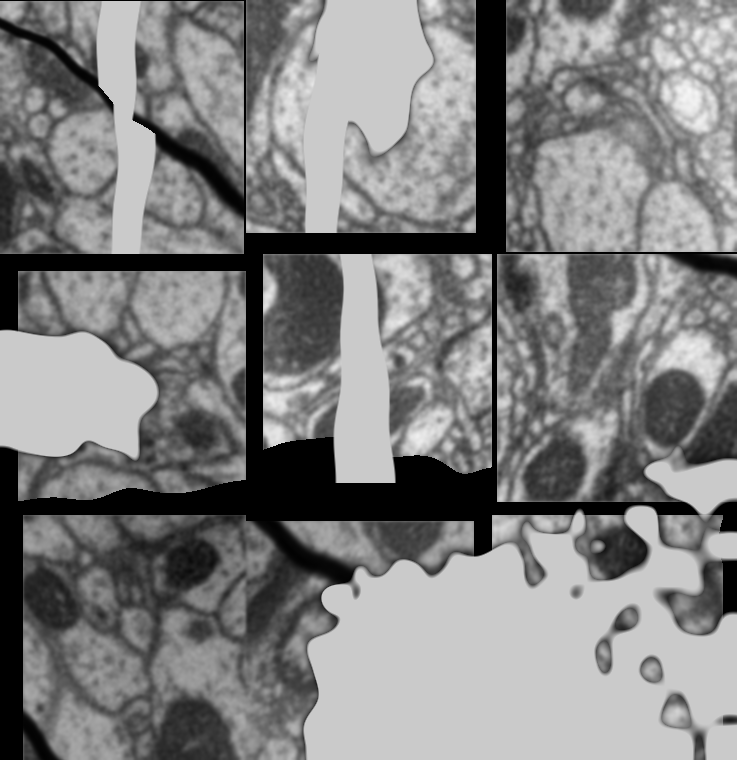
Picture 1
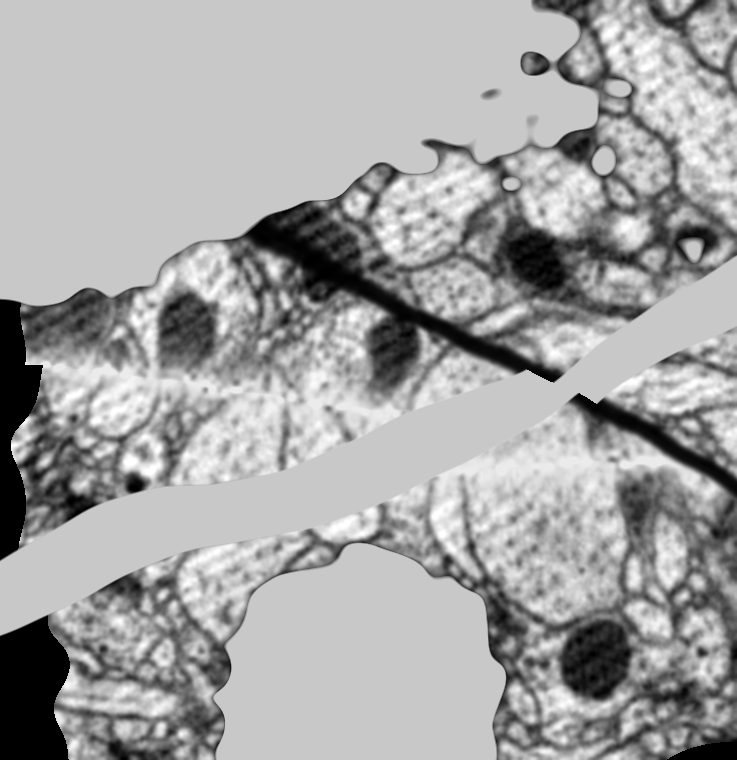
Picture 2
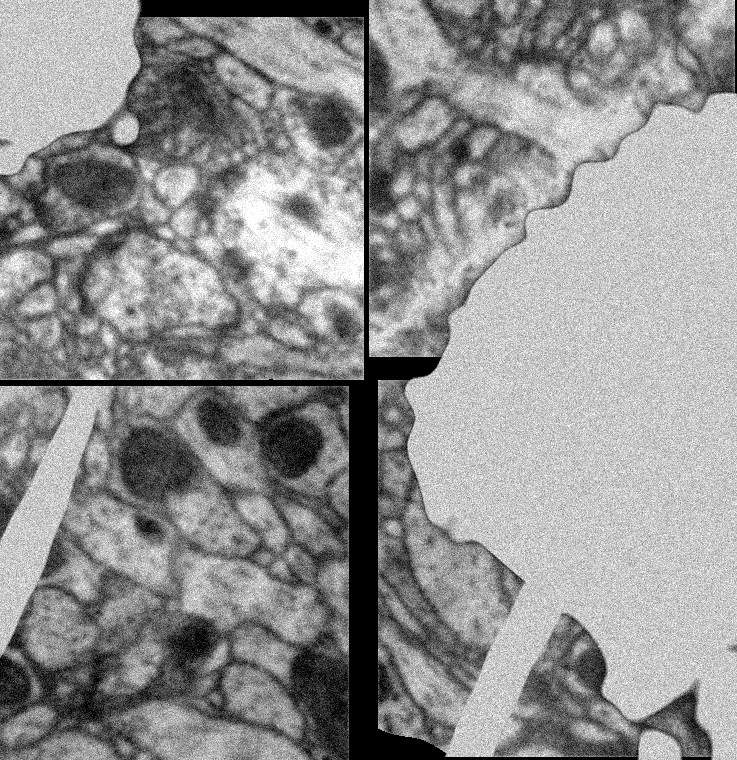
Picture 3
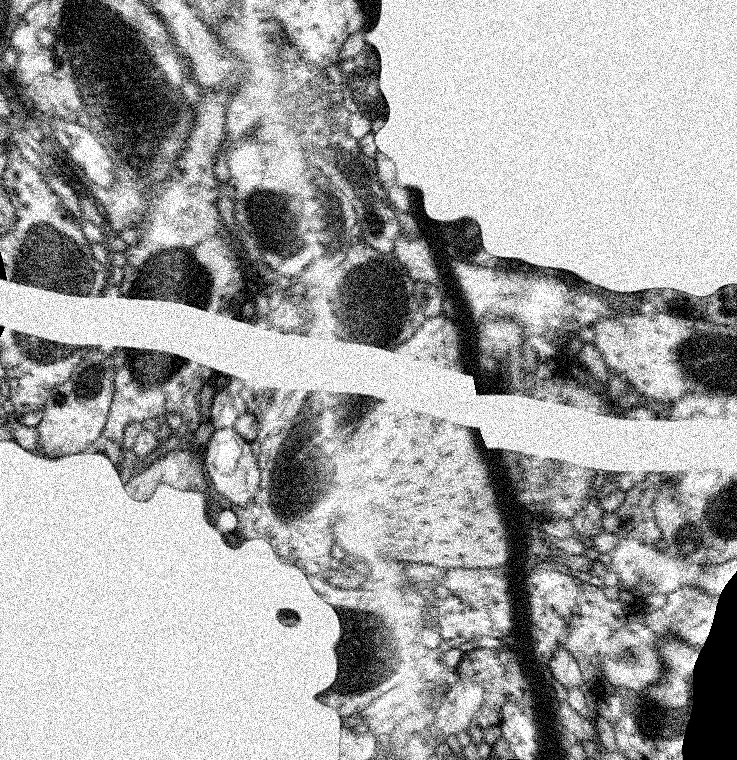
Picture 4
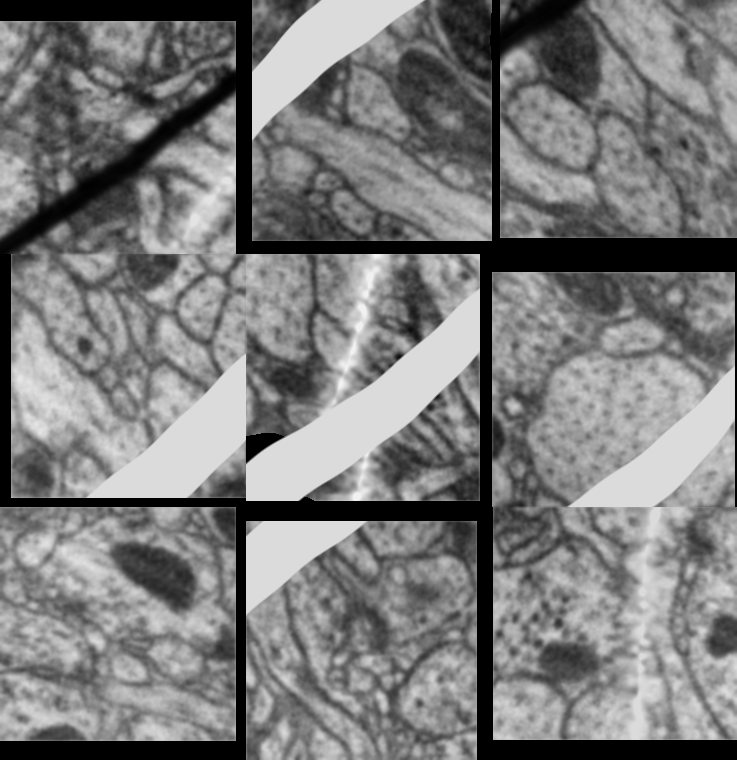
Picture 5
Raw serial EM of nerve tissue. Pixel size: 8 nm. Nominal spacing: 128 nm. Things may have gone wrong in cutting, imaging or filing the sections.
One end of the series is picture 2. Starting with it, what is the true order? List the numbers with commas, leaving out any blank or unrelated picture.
2, 4, 1, 5, 3

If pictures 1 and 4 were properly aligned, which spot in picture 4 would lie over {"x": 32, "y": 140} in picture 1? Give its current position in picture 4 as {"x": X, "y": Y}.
{"x": 363, "y": 164}

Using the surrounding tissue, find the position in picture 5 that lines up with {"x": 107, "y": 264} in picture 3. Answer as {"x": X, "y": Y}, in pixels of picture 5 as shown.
{"x": 432, "y": 678}

